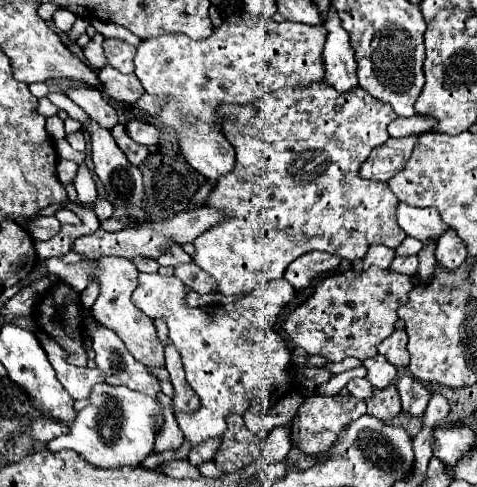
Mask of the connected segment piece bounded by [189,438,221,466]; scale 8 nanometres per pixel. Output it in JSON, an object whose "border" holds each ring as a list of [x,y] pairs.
{"border":[[[213,438],[213,440],[201,442],[199,446],[193,446],[193,448],[191,448],[191,454],[189,454],[189,460],[191,460],[195,466],[201,464],[201,462],[211,460],[211,458],[215,456],[219,444],[221,444],[221,438]]]}

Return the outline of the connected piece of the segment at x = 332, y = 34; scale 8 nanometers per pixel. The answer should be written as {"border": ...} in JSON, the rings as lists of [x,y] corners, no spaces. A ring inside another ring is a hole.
{"border":[[[331,8],[329,18],[325,20],[329,30],[327,42],[323,48],[323,64],[325,64],[325,82],[337,88],[339,92],[347,92],[357,88],[357,62],[353,56],[353,48],[349,44],[349,34],[341,28],[341,20],[337,12]]]}

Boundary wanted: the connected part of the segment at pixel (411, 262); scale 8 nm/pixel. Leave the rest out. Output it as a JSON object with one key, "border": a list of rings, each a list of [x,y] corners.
{"border":[[[399,256],[393,260],[391,264],[391,270],[402,274],[412,275],[417,272],[418,269],[418,257],[417,256]]]}

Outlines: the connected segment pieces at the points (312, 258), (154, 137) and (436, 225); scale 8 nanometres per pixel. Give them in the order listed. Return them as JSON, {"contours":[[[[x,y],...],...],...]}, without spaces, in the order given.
{"contours":[[[[307,252],[303,256],[299,256],[297,260],[293,260],[287,266],[285,278],[297,288],[303,290],[307,288],[315,278],[323,278],[329,276],[333,270],[337,270],[341,264],[341,258],[333,256],[333,254],[325,254],[325,252]]],[[[131,120],[127,124],[127,132],[135,142],[143,146],[155,146],[159,140],[159,130],[153,124],[143,122],[143,120]]],[[[403,202],[397,208],[397,222],[407,236],[413,236],[423,244],[437,242],[449,230],[437,208],[413,208]]]]}

